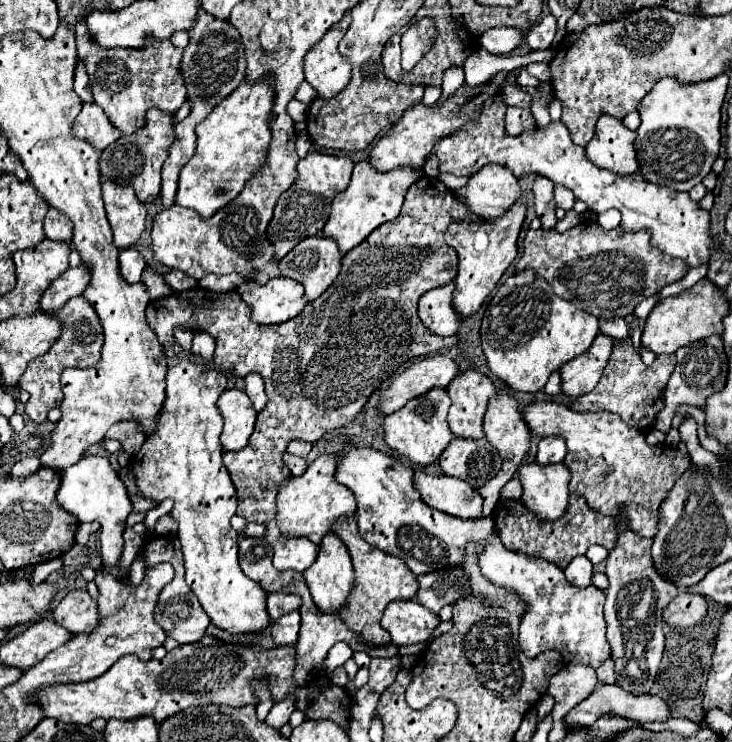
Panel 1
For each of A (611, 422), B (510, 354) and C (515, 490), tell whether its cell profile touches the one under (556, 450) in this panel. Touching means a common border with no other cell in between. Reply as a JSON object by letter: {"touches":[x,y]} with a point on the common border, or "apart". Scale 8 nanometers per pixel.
{"A":{"touches":[563,439]},"B":"apart","C":"apart"}

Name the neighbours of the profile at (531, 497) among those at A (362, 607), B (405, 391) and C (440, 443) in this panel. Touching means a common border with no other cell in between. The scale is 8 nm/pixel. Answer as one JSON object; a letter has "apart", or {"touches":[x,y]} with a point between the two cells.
{"A":"apart","B":"apart","C":"apart"}

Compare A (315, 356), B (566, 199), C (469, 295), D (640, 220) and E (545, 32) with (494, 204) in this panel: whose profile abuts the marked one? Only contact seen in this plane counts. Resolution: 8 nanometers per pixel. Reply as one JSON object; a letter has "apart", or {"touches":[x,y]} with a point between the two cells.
{"A":{"touches":[464,205]},"B":"apart","C":{"touches":[501,214]},"D":{"touches":[498,164]},"E":"apart"}

